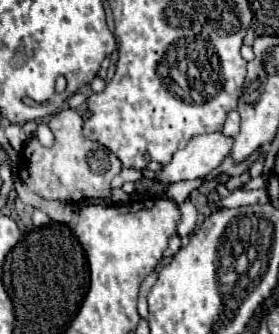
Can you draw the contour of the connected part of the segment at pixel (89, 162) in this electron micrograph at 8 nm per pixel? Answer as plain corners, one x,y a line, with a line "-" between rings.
72,108
54,114
48,126
54,134
54,146
44,148
38,142
38,138
30,138
22,152
20,180
32,192
48,200
80,202
80,200
110,198
110,182
122,170
118,156
112,154
102,144
82,136
82,116

